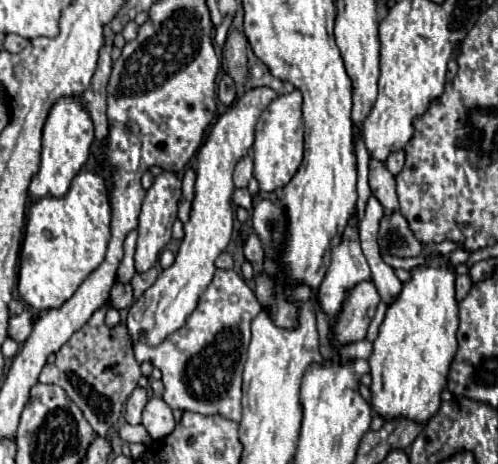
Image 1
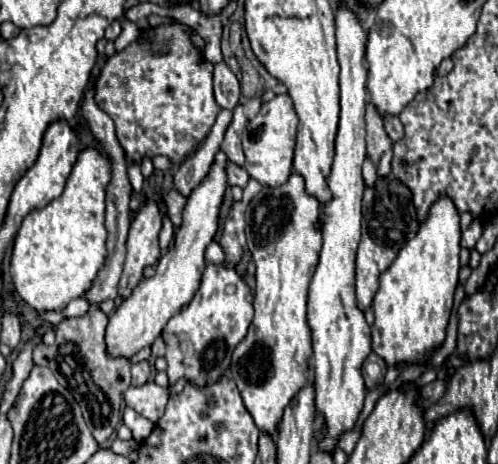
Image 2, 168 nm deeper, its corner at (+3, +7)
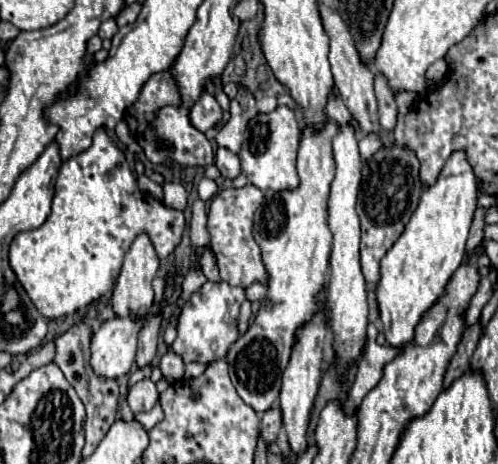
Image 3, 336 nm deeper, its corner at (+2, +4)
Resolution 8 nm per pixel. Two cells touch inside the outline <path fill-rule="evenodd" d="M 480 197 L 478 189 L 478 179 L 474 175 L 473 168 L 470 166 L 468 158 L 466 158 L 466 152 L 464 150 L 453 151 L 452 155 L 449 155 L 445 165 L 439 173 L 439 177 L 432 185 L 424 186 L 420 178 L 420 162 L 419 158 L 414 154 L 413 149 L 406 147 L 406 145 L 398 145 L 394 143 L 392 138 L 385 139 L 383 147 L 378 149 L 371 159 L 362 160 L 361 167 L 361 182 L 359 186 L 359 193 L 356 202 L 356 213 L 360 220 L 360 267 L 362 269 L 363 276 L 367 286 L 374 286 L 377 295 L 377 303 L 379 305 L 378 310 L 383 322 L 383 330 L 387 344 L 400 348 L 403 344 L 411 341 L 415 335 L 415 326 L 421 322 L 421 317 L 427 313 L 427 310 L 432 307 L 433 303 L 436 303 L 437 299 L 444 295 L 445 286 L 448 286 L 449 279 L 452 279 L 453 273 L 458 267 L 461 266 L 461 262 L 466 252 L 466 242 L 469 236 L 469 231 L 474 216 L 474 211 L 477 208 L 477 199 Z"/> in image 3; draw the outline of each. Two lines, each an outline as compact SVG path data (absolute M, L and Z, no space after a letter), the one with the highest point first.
M392 138L385 139L383 147L378 149L371 159L362 160L361 182L356 202L356 213L360 220L360 267L367 286L374 286L380 279L380 262L388 249L395 244L398 237L405 230L411 215L419 205L421 192L424 184L420 178L419 158L414 154L413 149L406 145L394 143Z
M453 151L435 183L424 186L419 205L405 230L380 262L380 279L374 289L388 345L400 348L411 341L421 317L444 295L445 286L465 256L478 197L478 179L466 152Z

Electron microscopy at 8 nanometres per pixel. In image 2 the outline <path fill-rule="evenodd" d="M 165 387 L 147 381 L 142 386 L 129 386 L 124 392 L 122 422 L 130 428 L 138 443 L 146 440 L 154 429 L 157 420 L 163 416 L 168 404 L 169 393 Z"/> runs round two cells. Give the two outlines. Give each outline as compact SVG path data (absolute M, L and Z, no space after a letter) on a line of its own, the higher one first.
M147 381L142 386L130 385L124 392L124 406L132 408L152 424L156 424L168 404L168 392L166 387L158 386L154 381Z
M127 406L122 408L122 422L130 428L134 440L138 443L146 440L155 426L150 420Z

